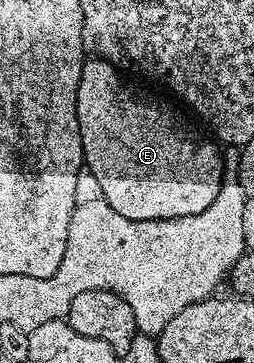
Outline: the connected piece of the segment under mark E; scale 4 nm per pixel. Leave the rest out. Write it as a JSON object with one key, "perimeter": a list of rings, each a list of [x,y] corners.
{"perimeter":[[[87,58],[82,65],[80,81],[76,89],[76,97],[72,104],[72,115],[76,120],[76,134],[78,140],[82,143],[84,167],[87,172],[90,170],[90,175],[94,178],[95,185],[98,186],[97,194],[115,214],[128,221],[136,221],[137,223],[160,221],[161,219],[176,219],[178,217],[192,217],[196,213],[204,213],[204,209],[208,209],[208,205],[212,205],[212,201],[216,199],[216,193],[222,188],[222,180],[224,178],[224,172],[221,169],[222,165],[218,161],[217,153],[214,152],[215,144],[213,142],[210,142],[211,144],[193,143],[160,108],[153,107],[150,103],[141,103],[140,100],[133,99],[122,88],[122,83],[118,78],[120,78],[119,72],[110,63],[106,63],[103,59]]]}

